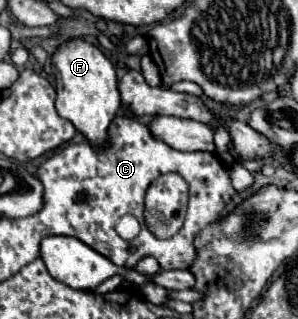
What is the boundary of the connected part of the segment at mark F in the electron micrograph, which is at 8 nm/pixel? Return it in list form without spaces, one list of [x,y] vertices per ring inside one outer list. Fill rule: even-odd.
[[[73,38],[51,54],[51,68],[55,76],[59,116],[67,118],[93,146],[103,146],[107,138],[107,126],[121,106],[115,66],[95,44]]]

